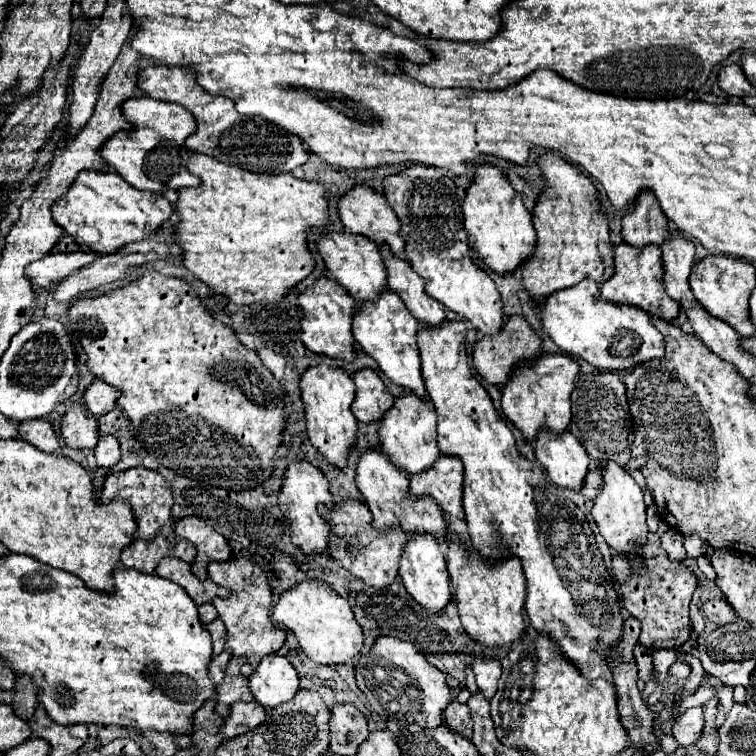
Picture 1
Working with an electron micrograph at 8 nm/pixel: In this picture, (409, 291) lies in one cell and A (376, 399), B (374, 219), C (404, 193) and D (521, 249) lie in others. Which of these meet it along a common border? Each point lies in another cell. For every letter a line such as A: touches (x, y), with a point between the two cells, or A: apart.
A: apart
B: touches (392, 251)
C: touches (423, 284)
D: apart

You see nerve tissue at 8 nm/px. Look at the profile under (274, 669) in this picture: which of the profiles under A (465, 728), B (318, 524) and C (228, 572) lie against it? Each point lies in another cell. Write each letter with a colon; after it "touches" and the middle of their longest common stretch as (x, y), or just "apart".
A: apart
B: apart
C: touches (264, 657)

